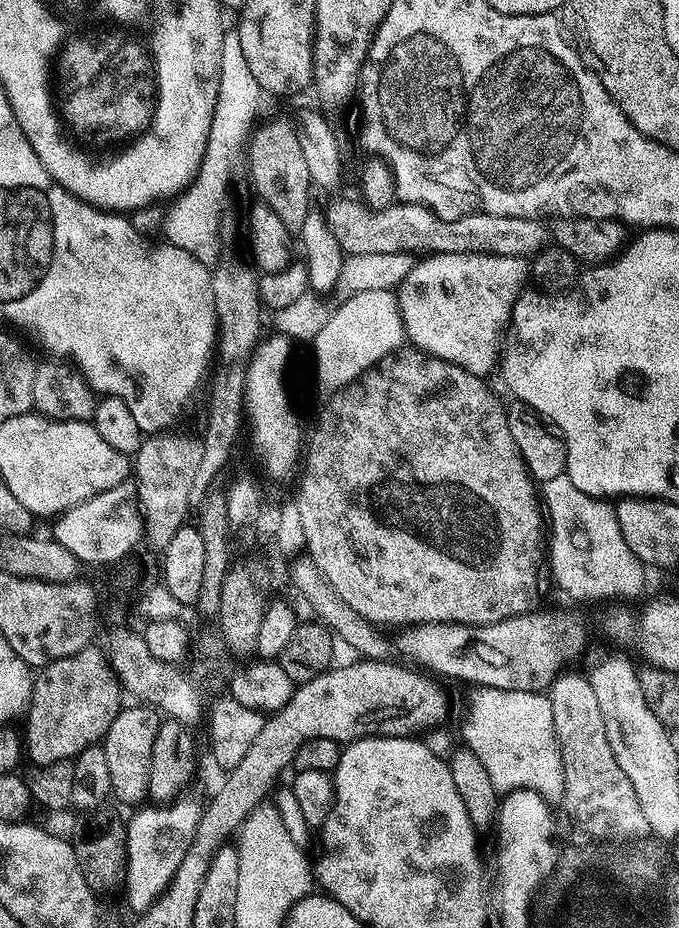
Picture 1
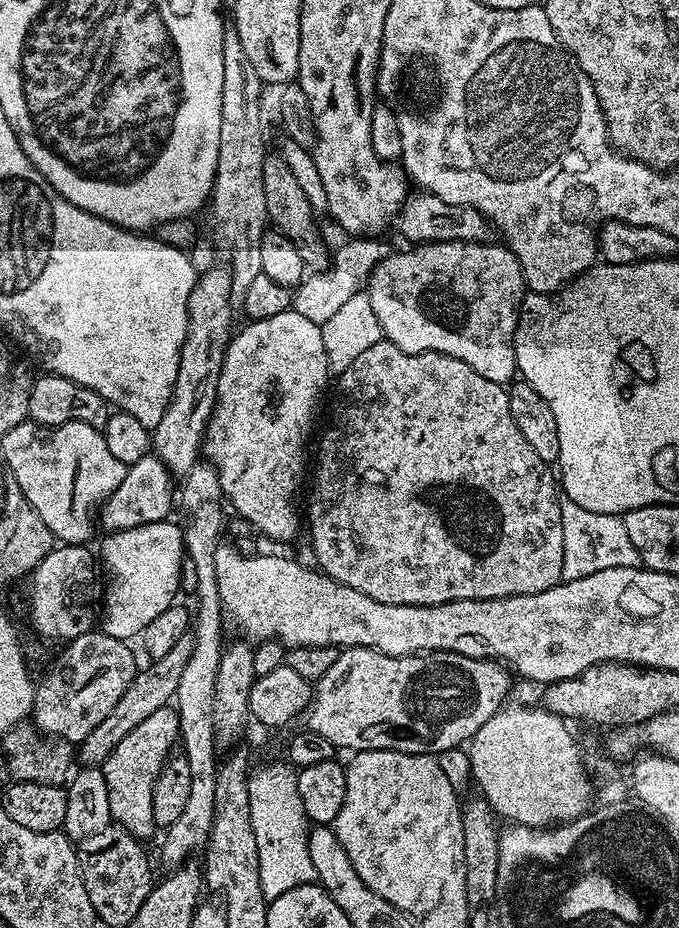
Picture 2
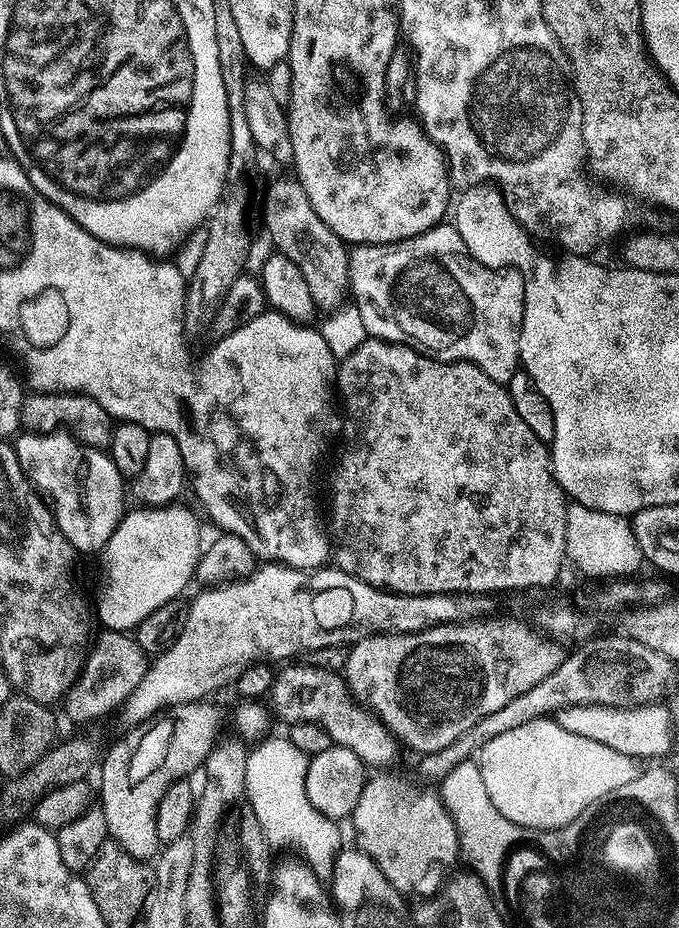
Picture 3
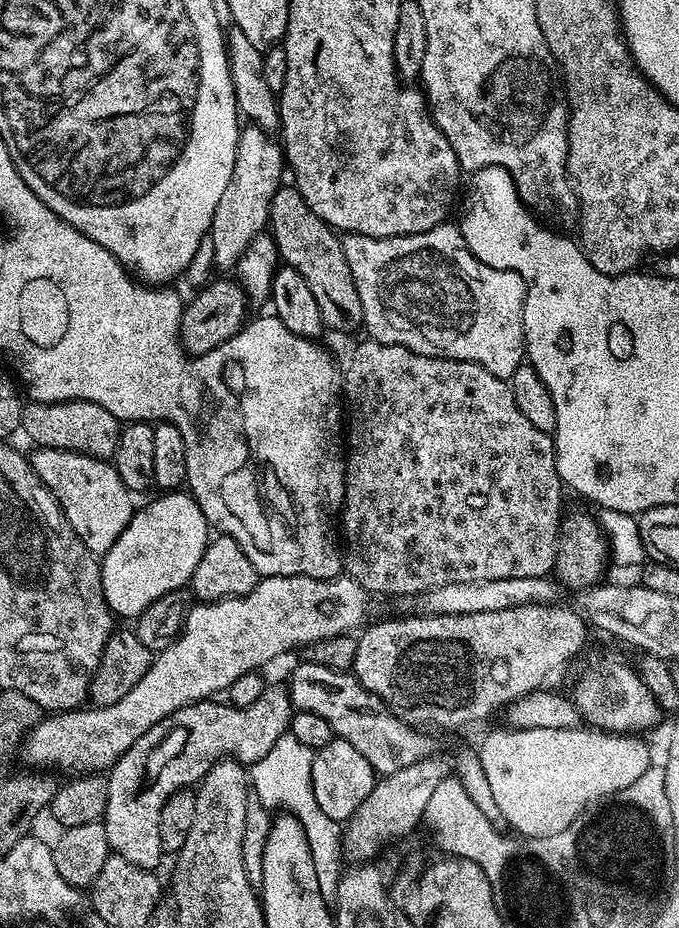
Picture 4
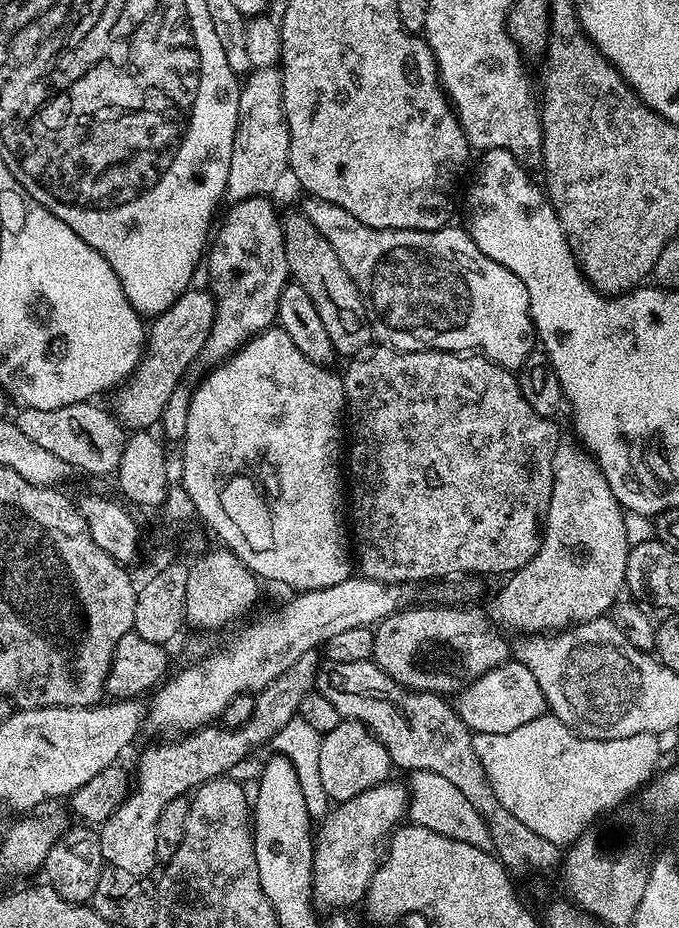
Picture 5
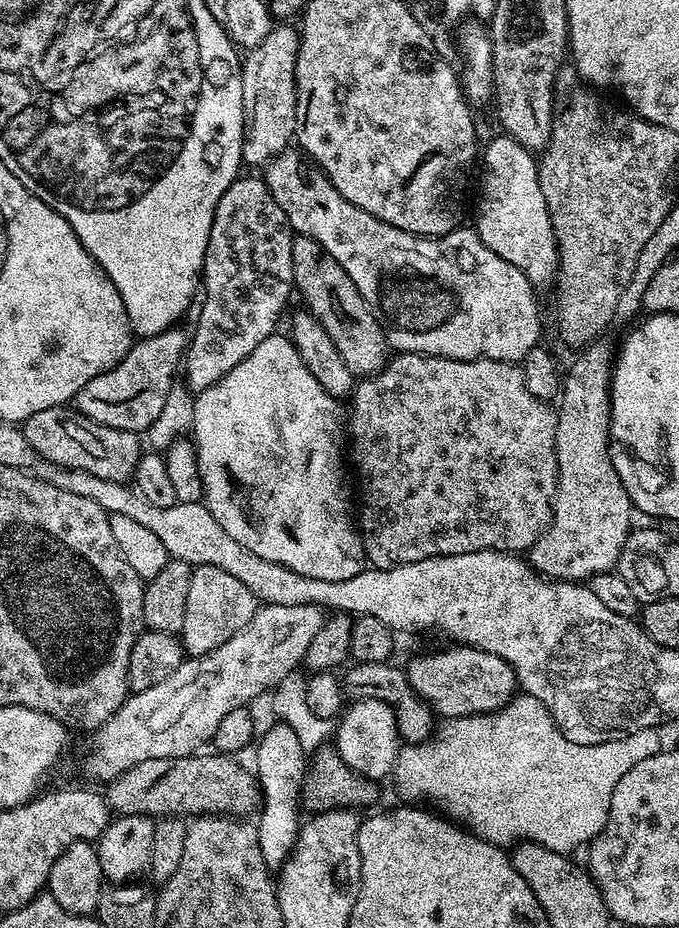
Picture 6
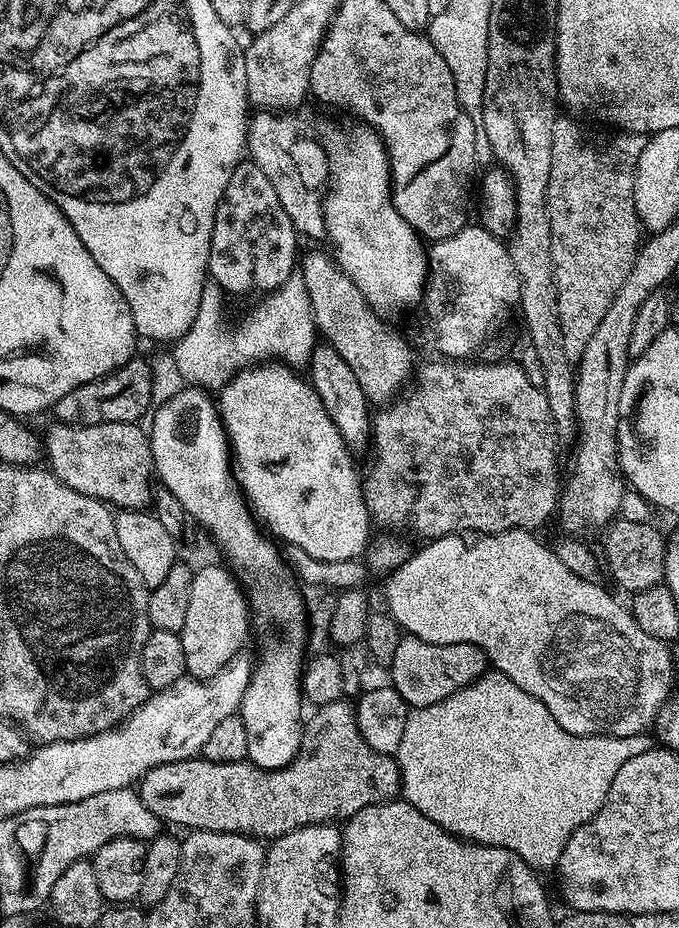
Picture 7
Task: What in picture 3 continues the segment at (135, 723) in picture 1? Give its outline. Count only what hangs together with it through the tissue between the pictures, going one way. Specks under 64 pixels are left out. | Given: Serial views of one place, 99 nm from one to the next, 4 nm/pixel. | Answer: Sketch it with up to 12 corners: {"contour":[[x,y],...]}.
{"contour":[[212,702],[173,704],[103,753],[111,840],[161,851],[158,802],[215,744]]}

